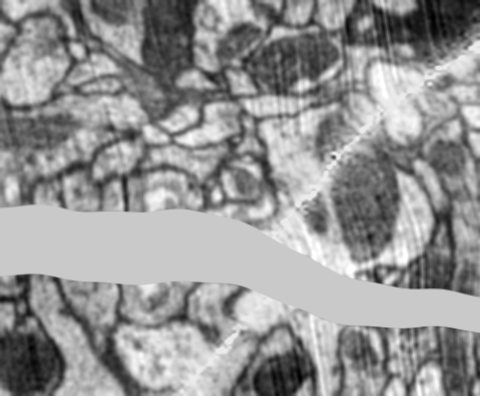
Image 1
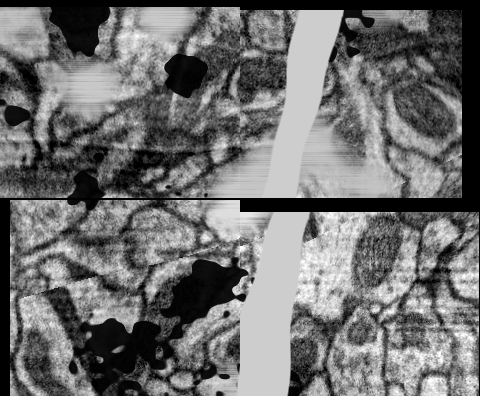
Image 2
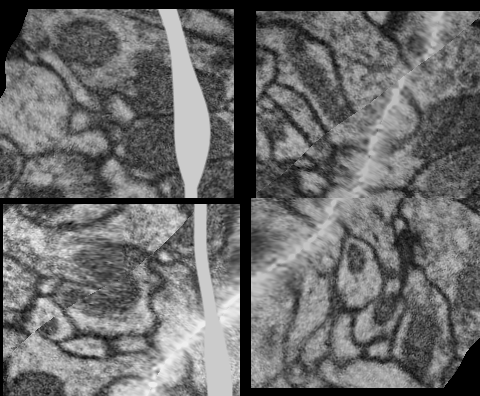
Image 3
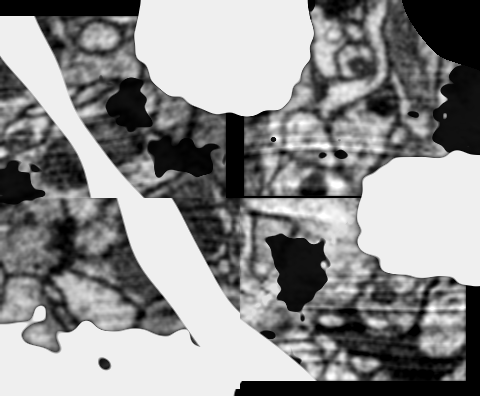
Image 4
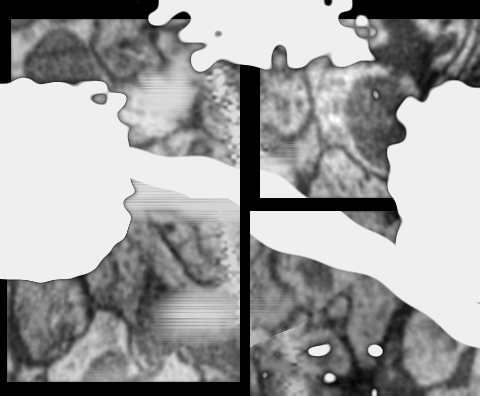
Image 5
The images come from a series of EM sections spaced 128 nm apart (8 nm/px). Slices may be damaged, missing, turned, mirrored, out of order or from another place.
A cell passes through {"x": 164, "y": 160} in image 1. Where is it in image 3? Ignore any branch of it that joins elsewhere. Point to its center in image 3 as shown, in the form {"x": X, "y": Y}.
{"x": 232, "y": 330}

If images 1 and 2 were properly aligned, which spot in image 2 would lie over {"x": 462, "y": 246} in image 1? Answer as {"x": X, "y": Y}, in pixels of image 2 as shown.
{"x": 440, "y": 289}

